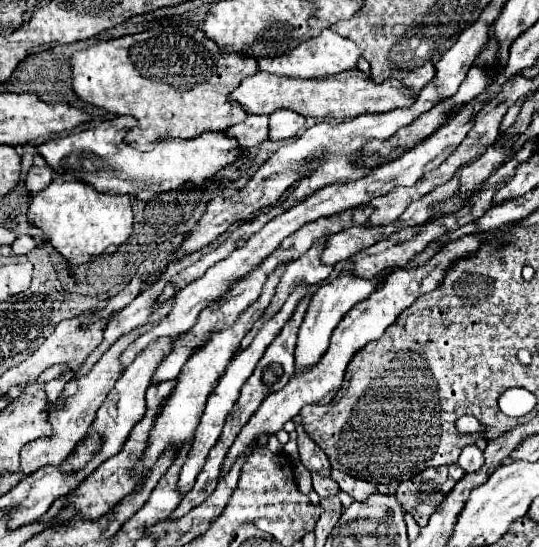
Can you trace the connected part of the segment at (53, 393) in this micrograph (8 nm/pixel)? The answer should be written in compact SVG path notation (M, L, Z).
M58 377L58 379L52 379L52 381L48 381L48 383L44 383L44 391L46 391L46 395L48 395L48 401L50 403L54 403L58 397L60 397L60 391L64 389L64 385L66 385L68 381L66 381L66 377Z

